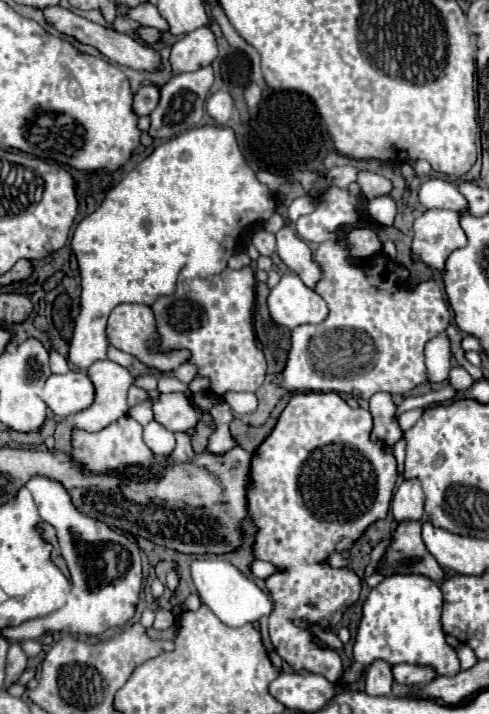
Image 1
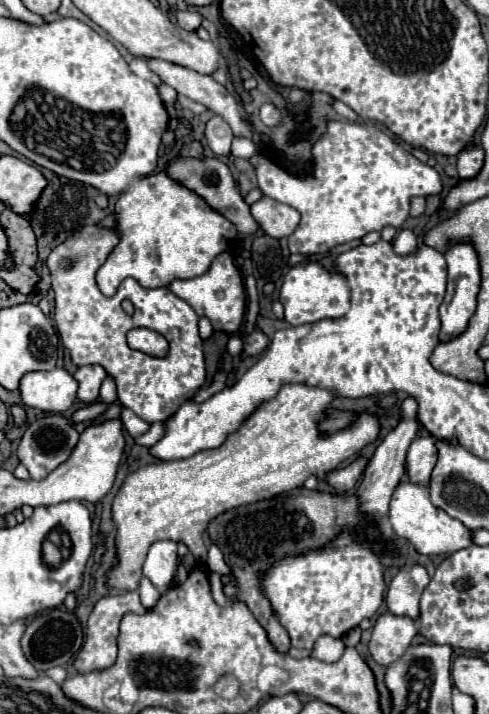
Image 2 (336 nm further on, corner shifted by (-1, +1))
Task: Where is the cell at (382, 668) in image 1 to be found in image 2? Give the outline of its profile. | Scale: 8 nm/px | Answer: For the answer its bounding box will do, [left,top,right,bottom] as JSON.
[369,613,417,667]

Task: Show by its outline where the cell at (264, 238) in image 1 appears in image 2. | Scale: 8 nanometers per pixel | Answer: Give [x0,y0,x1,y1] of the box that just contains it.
[167,157,259,235]

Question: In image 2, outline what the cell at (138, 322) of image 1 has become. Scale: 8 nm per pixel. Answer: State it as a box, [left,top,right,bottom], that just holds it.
[47,225,205,423]

